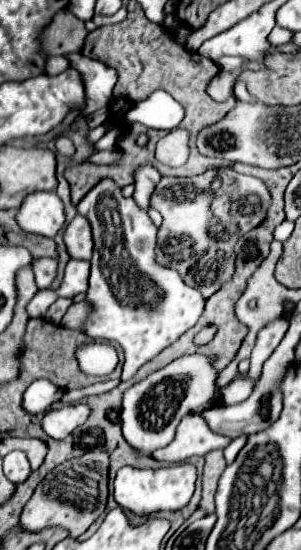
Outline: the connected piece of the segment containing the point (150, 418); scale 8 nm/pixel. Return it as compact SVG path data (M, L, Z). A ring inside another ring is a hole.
M187 355L147 375L143 381L135 383L123 395L121 421L123 421L125 441L135 451L141 453L153 453L155 449L169 445L169 441L173 441L175 437L175 427L185 415L195 413L197 407L209 401L215 401L217 397L215 381L217 381L217 371L211 367L209 357Z

